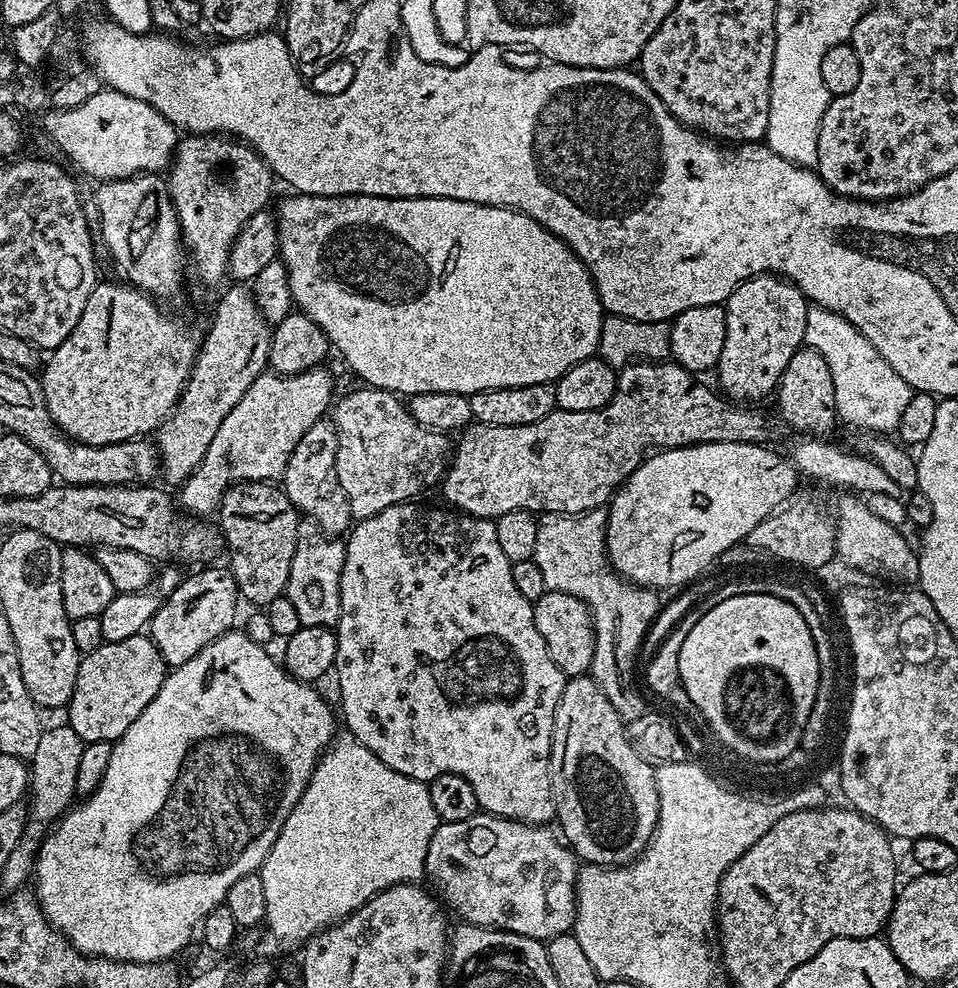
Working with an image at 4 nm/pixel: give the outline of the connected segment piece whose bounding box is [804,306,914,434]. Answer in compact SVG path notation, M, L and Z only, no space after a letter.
M809 307L804 344L818 350L818 354L826 358L826 366L830 366L830 378L834 378L836 415L843 423L845 420L856 430L865 432L895 433L898 418L902 418L902 410L906 410L906 402L910 402L914 389L853 324L825 308Z

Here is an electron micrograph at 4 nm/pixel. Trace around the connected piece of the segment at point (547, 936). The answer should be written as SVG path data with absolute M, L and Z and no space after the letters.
M477 814L462 822L441 823L428 843L424 871L427 879L432 879L431 887L437 893L444 892L443 903L449 909L452 907L463 923L522 934L541 942L550 941L564 932L572 932L572 923L576 920L578 871L577 857L559 839L552 837L550 829L487 814Z

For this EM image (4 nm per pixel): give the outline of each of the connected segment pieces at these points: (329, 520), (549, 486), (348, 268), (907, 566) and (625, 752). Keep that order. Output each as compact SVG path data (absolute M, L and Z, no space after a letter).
M327 419L314 422L314 426L302 434L302 442L294 446L294 454L290 454L290 462L286 462L282 487L297 513L303 514L329 536L336 538L349 531L353 523L350 502L336 473L336 428Z
M629 362L619 369L616 377L616 393L610 398L610 402L605 408L598 410L582 410L581 412L562 412L554 411L546 414L538 422L530 422L526 426L490 426L489 424L473 423L463 429L464 437L460 440L460 445L455 445L454 451L450 456L450 463L442 477L442 489L444 496L449 500L455 511L463 512L465 516L477 516L483 520L496 520L500 515L521 508L533 514L543 514L546 512L591 512L607 505L611 501L615 491L627 480L628 475L639 466L645 459L648 450L663 450L666 448L689 448L692 444L713 444L714 442L740 442L741 444L764 444L772 436L772 424L760 412L751 412L751 407L737 406L729 402L723 395L711 392L704 384L699 384L697 377L688 372L680 364L675 362Z
M288 194L288 197L280 204L280 212L275 213L277 234L279 236L279 259L288 272L288 285L292 295L292 303L299 311L305 312L318 326L322 326L324 333L328 335L328 343L344 355L344 360L361 376L365 385L374 388L383 388L386 392L394 392L401 397L409 398L423 392L456 392L458 395L470 397L482 390L494 390L495 388L517 388L518 386L534 386L535 384L552 384L566 374L578 362L591 360L597 355L600 347L600 335L602 334L602 322L606 315L601 304L592 276L588 273L588 267L568 249L567 244L549 232L547 227L534 218L530 218L521 212L515 212L513 208L495 208L489 204L475 204L474 202L462 202L451 200L441 196L305 196L303 194Z
M844 494L840 500L840 520L836 524L836 556L844 559L852 568L865 572L868 576L877 576L877 581L887 582L892 586L912 586L920 579L920 558L915 547L904 541L904 536L897 525L888 524L868 509L863 499L852 494Z
M591 675L571 677L565 683L562 694L558 698L558 706L555 708L554 726L552 727L552 758L550 761L550 775L552 778L552 804L556 808L555 819L560 820L560 828L564 831L563 839L567 847L581 861L589 864L603 864L605 866L619 866L630 864L636 857L641 856L644 847L652 840L652 832L656 829L656 819L658 818L658 790L656 789L656 769L651 764L647 764L630 746L625 721L620 719L618 710L610 706L610 700L602 694L602 690L596 685Z

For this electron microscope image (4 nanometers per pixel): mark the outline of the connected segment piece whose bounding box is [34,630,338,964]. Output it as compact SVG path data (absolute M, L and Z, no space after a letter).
M226 630L184 665L173 667L165 675L163 686L158 694L154 694L146 710L142 710L142 714L138 714L138 718L134 718L134 722L130 722L126 731L112 744L110 762L106 762L106 770L98 786L81 799L84 801L80 805L77 803L69 807L51 825L50 831L40 843L34 867L34 899L52 927L85 956L129 960L132 964L155 964L167 961L167 956L182 951L204 916L223 905L226 890L238 878L259 873L266 854L270 854L270 846L274 846L274 838L278 838L290 810L304 793L316 763L334 739L336 724L338 728L337 717L336 720L332 717L331 706L312 689L315 687L311 683L294 679L285 671L283 663L268 653L269 649L265 645L254 642L242 630L234 631Z

